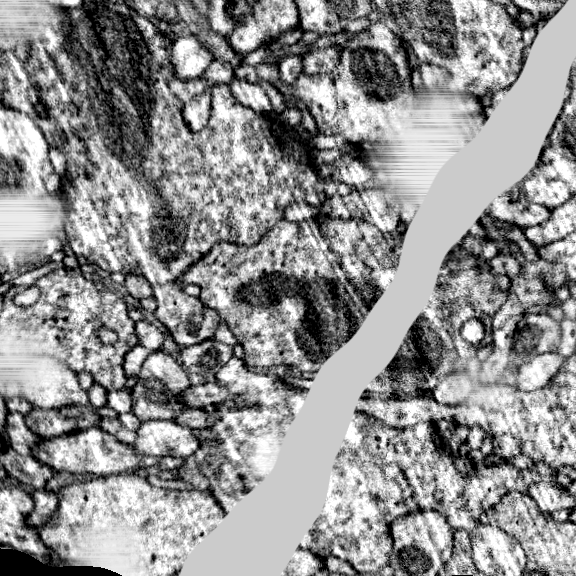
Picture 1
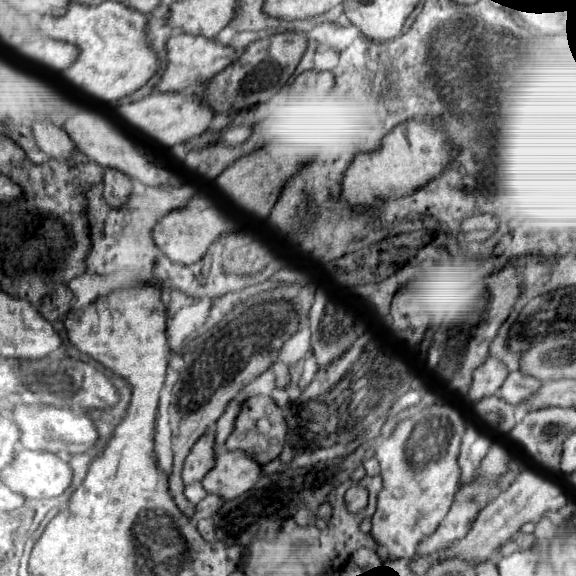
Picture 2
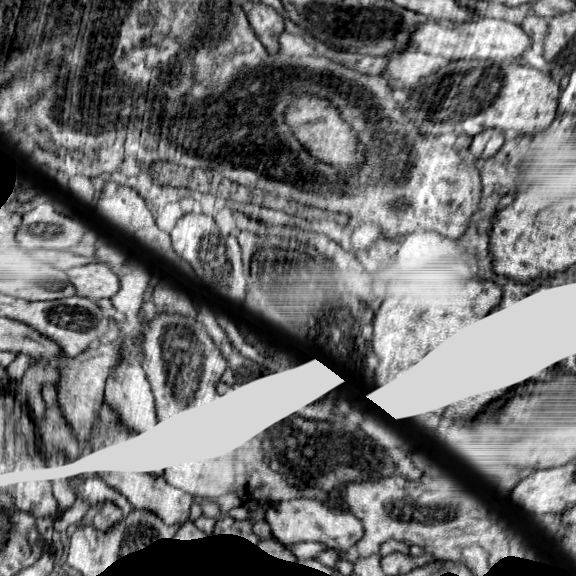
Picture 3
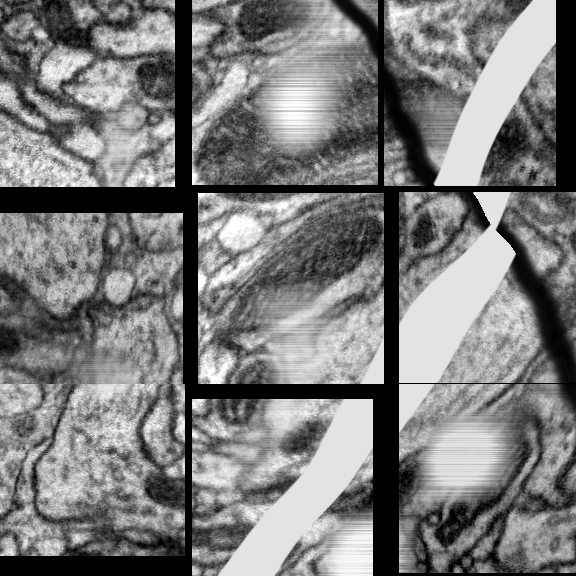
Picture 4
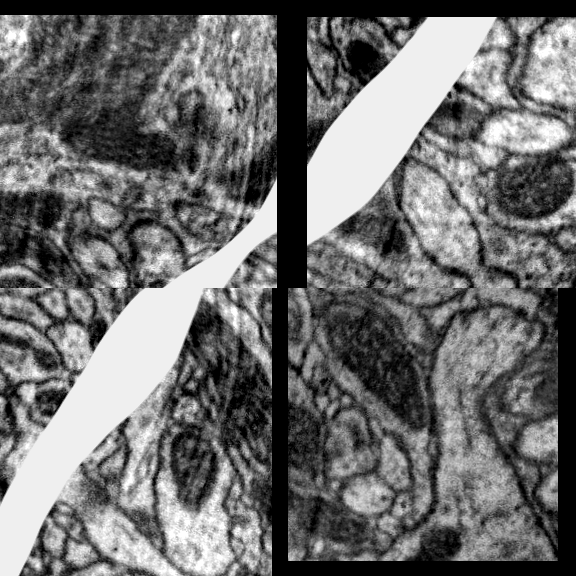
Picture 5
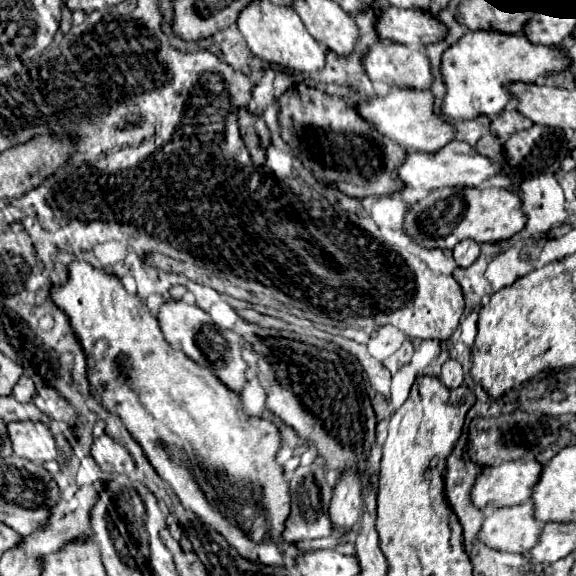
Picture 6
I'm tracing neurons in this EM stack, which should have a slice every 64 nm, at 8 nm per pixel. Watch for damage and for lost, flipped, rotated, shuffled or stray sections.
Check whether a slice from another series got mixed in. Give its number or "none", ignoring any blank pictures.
1

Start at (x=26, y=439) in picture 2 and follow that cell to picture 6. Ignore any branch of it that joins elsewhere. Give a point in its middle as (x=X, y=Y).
(x=507, y=485)

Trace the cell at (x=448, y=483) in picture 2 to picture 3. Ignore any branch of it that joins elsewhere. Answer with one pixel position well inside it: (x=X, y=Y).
(x=183, y=364)

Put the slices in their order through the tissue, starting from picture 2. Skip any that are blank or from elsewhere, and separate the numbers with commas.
2, 5, 3, 6, 4

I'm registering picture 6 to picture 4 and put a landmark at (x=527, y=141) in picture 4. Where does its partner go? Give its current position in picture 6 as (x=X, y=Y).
(x=59, y=191)

